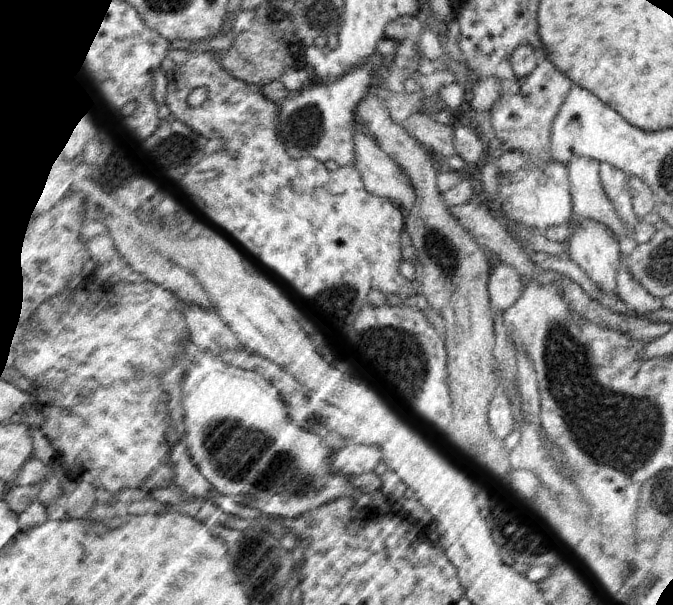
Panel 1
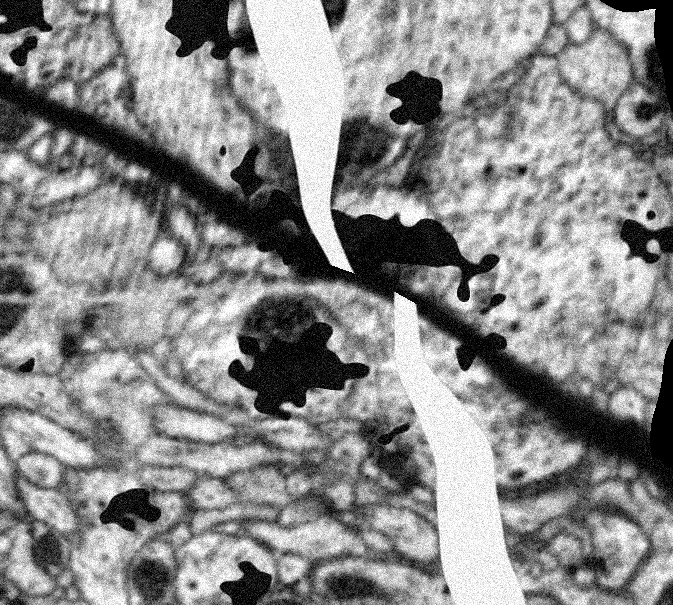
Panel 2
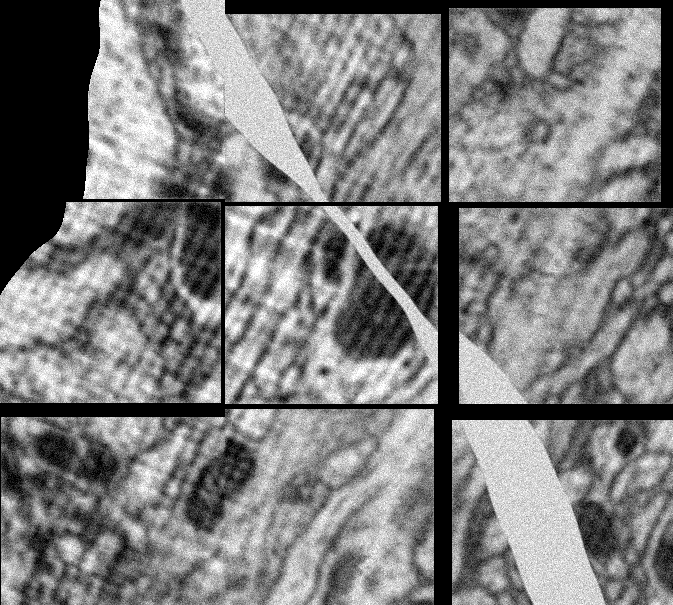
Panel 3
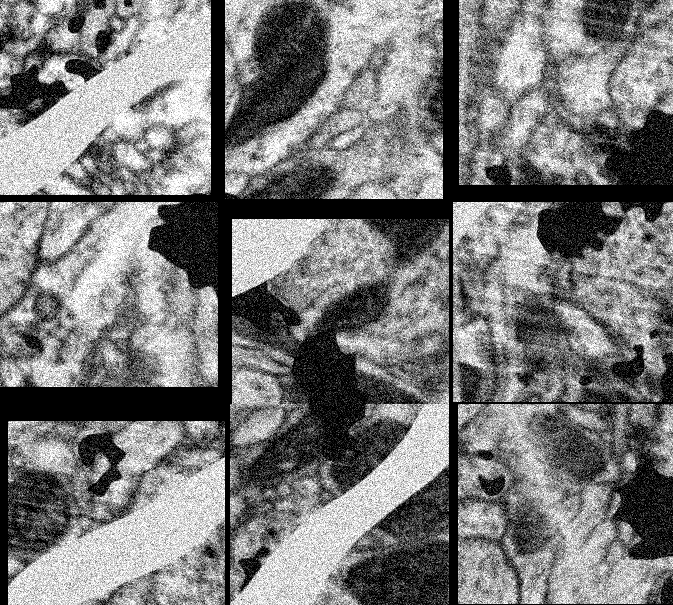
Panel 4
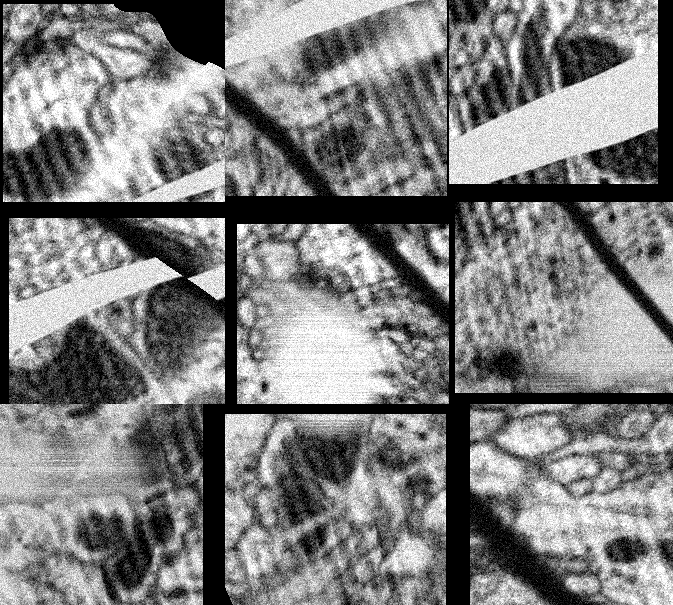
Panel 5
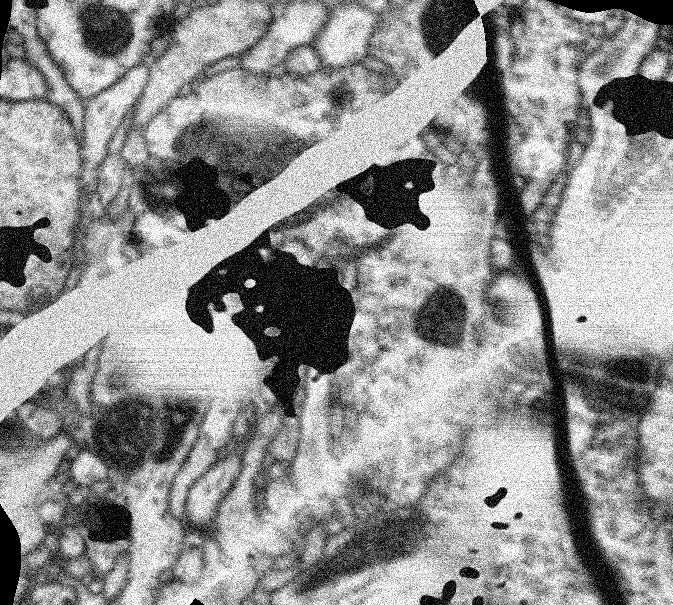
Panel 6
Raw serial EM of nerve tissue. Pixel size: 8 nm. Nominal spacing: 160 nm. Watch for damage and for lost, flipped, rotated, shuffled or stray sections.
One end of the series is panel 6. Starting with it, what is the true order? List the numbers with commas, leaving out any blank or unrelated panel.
6, 2, 3, 1, 4, 5

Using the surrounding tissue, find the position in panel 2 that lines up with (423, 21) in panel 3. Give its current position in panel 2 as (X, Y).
(565, 344)

